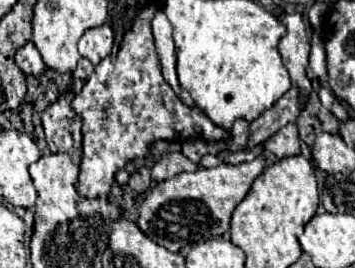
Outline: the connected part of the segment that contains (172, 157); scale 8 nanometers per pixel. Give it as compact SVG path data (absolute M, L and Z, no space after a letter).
M173 152L173 154L165 154L151 170L151 176L155 182L163 182L169 180L181 172L195 172L197 164L191 162L189 158L185 158L181 152Z

